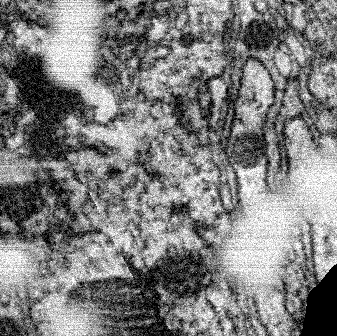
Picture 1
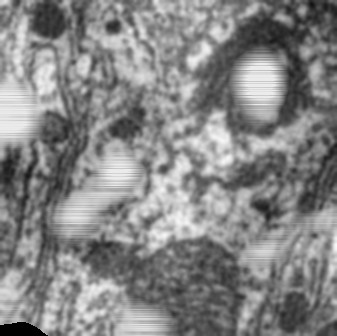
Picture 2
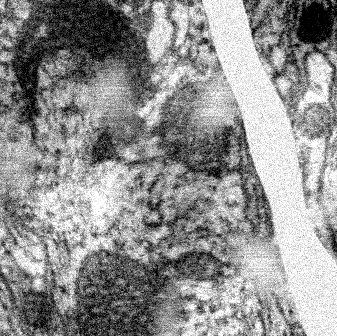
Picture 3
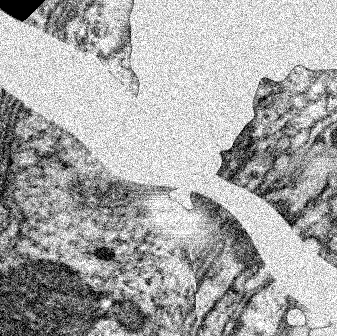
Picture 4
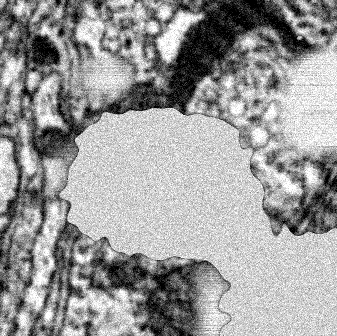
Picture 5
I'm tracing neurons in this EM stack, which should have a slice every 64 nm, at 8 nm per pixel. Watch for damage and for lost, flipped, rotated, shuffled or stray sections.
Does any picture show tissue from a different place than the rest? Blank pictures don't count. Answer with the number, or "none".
none

